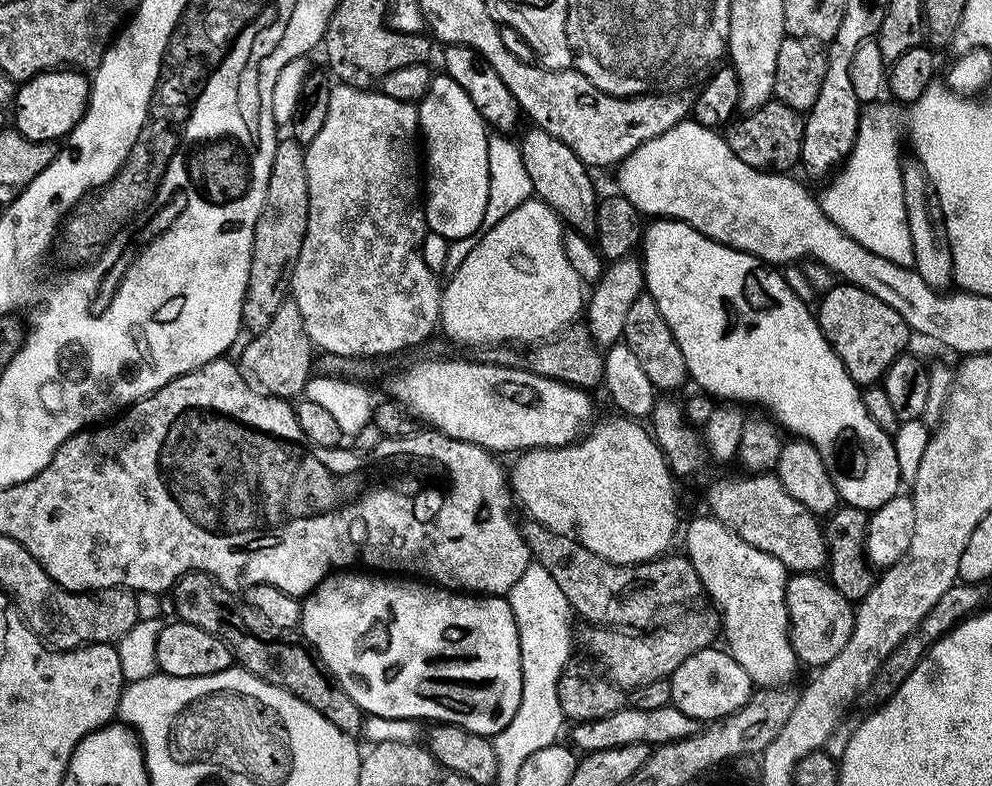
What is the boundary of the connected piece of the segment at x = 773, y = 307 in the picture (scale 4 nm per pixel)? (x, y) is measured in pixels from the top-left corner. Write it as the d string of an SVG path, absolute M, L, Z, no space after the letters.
M656 218L649 224L652 225L649 228L645 227L642 232L642 252L644 248L642 263L644 265L646 292L647 295L654 298L654 302L658 302L658 310L662 310L662 318L666 318L678 346L682 350L682 358L686 358L689 377L694 381L694 384L696 380L696 388L703 390L720 402L743 402L745 405L761 404L765 408L763 411L785 433L811 442L818 450L818 454L822 454L824 464L828 468L830 478L836 487L837 497L847 507L875 510L886 502L890 502L890 498L897 495L901 491L900 487L902 487L898 458L894 454L894 446L892 445L892 436L879 428L874 422L874 418L870 418L870 414L866 414L861 389L850 378L850 374L846 374L846 366L842 366L838 354L832 349L832 345L826 342L820 329L819 319L814 315L813 309L811 312L806 301L798 298L798 294L794 294L794 290L790 290L790 286L784 281L783 275L775 267L765 264L756 256L752 256L748 252L739 252L736 248L731 248L725 244L719 244L718 241L704 236L698 229L684 224L681 220Z

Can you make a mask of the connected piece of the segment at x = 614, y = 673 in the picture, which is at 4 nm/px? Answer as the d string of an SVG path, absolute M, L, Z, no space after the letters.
M700 608L697 612L688 612L685 616L677 618L673 624L668 624L665 628L661 626L653 627L651 630L621 630L618 628L606 628L603 626L585 627L585 632L579 633L578 640L588 647L588 652L604 667L603 675L616 684L619 688L631 690L638 686L646 686L646 682L658 682L659 680L668 680L674 670L678 670L678 666L682 666L682 662L686 662L686 658L690 658L690 654L694 654L703 648L713 647L712 640L722 628L722 620L719 615L716 616L708 608Z

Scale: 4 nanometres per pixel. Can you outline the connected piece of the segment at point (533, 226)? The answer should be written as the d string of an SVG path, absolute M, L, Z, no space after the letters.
M539 198L528 199L518 206L512 213L506 215L497 225L487 229L475 241L476 245L472 244L467 249L465 260L462 266L452 275L447 277L446 283L443 285L440 293L440 322L439 327L444 328L444 332L452 340L457 340L460 344L488 344L487 346L500 346L505 342L516 342L512 340L528 340L527 342L540 342L545 338L552 338L557 335L559 328L564 328L576 315L581 315L582 309L586 304L586 288L580 280L578 274L574 272L570 261L566 258L563 250L563 235L566 231L565 225L562 223L559 216L545 200Z

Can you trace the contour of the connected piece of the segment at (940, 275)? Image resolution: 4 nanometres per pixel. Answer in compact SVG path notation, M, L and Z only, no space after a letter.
M905 159L900 166L902 194L904 195L904 219L910 230L912 267L931 288L948 290L953 287L954 254L950 250L950 238L944 221L944 211L932 180L919 160Z

